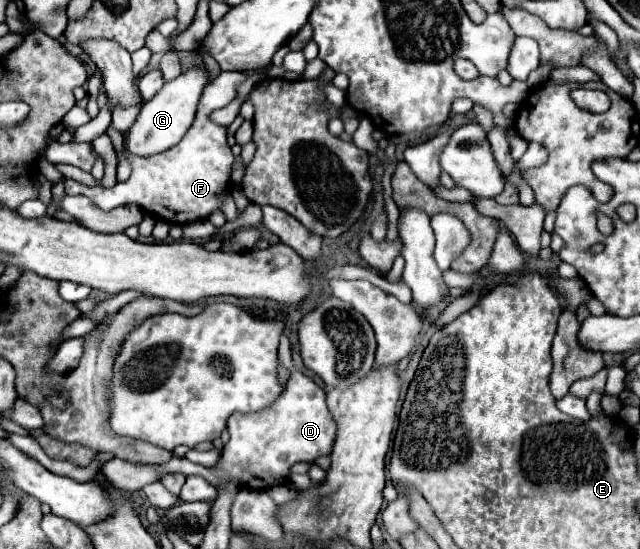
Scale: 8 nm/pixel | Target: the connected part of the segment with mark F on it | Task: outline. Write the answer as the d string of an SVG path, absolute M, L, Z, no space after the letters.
M221 72L215 78L215 82L211 82L205 88L199 100L197 118L193 126L187 130L187 134L183 136L183 140L161 154L135 156L127 152L127 132L123 132L123 154L131 164L131 175L125 182L117 182L112 188L105 188L85 186L77 180L68 178L65 180L65 194L87 196L105 212L111 212L117 206L135 204L145 212L157 214L157 218L169 224L187 224L195 220L205 220L215 210L221 210L221 192L229 190L233 154L231 154L231 146L227 144L227 128L215 124L209 118L209 114L217 108L227 106L235 96L237 84L241 84L245 78L247 74L243 72Z

